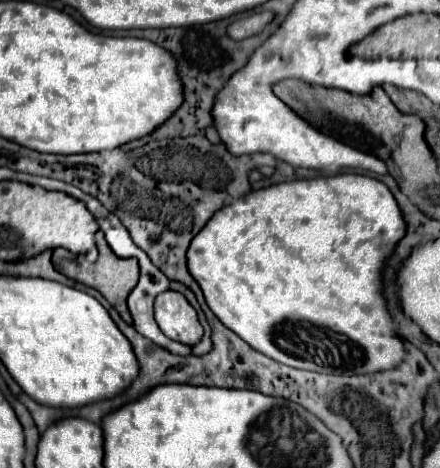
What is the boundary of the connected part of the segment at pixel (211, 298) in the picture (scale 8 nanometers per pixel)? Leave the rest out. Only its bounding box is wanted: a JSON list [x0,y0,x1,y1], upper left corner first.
[187,173,405,375]

